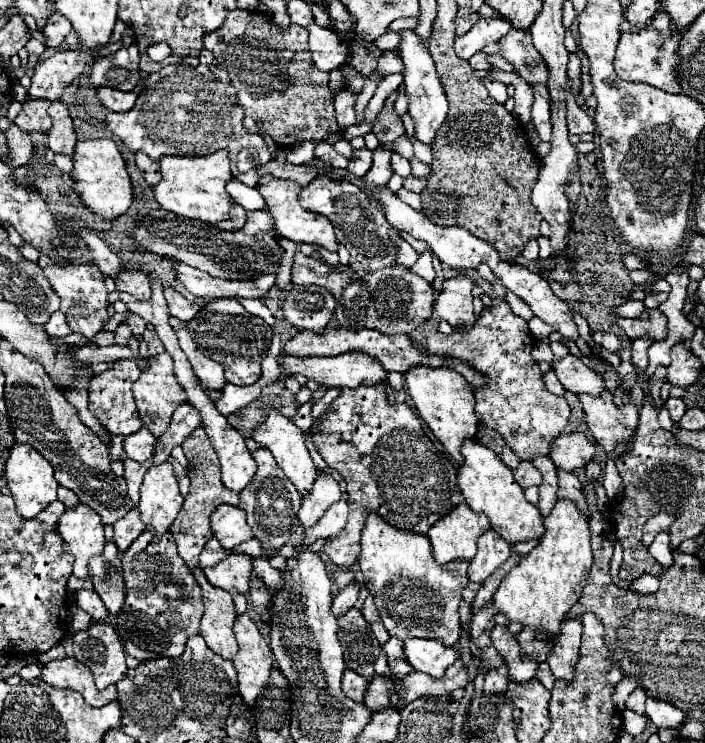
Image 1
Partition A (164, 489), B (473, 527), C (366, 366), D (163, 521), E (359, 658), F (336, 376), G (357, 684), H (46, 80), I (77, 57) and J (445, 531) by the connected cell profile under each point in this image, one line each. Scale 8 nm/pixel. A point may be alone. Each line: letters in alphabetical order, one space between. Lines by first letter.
A D
B J
C F
E
G
H I

